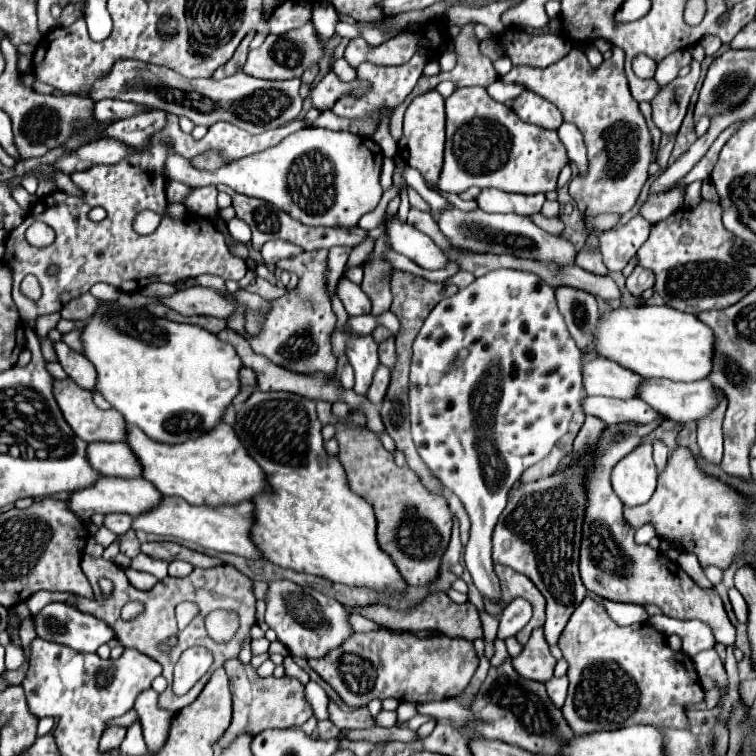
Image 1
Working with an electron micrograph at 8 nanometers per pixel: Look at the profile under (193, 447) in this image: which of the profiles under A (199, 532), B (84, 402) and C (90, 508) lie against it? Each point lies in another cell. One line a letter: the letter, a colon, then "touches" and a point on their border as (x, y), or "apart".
A: touches (204, 504)
B: touches (124, 431)
C: touches (151, 484)

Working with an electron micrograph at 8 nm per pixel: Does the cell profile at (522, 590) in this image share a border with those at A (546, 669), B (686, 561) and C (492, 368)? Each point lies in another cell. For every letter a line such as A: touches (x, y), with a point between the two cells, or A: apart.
A: touches (531, 632)
B: apart
C: touches (499, 587)

